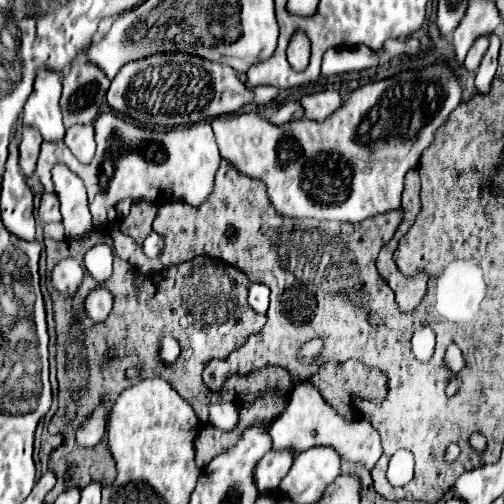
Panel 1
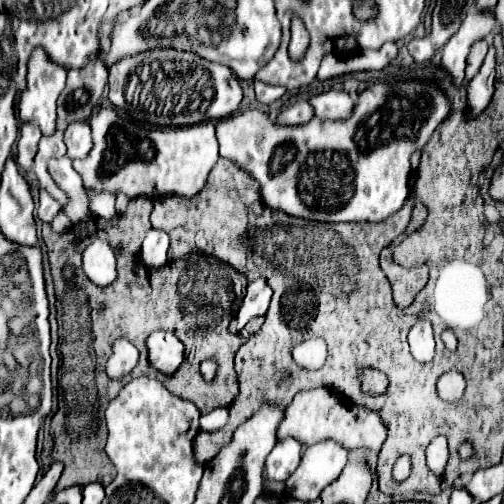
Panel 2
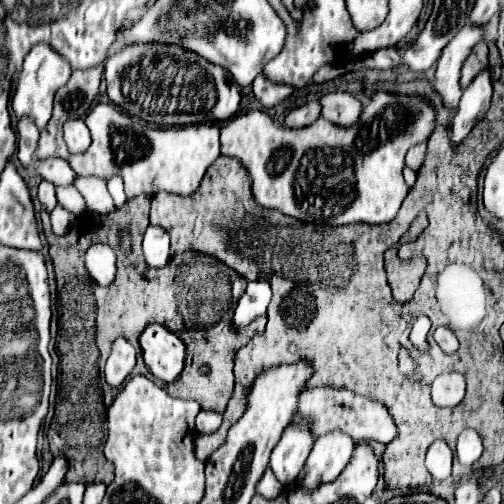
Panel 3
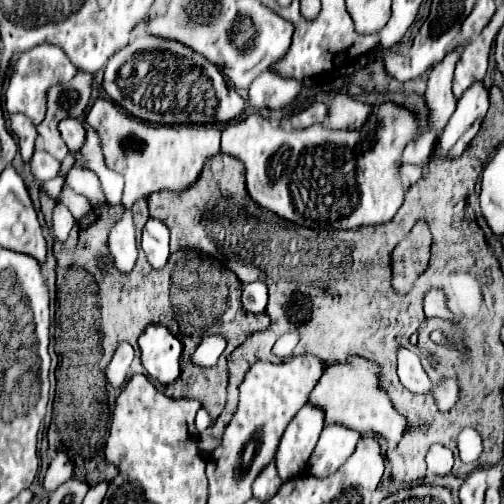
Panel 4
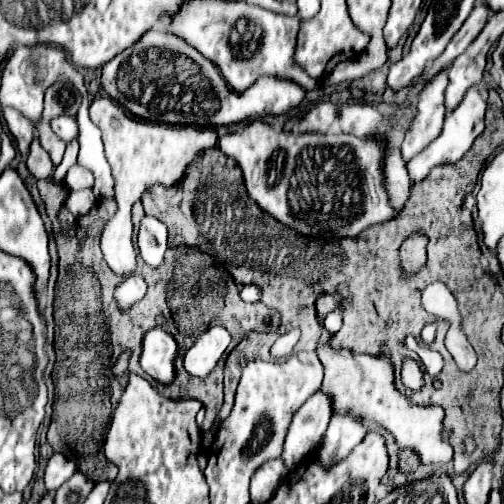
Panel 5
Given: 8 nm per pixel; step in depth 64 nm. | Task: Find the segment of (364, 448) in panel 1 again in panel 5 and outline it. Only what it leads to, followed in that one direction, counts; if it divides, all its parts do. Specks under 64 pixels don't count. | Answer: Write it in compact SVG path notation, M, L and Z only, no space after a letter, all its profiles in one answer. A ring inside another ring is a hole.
M324 330L318 346L318 358L324 364L324 382L320 386L322 392L332 396L334 414L354 414L362 424L378 424L388 430L400 448L414 450L424 464L446 464L453 460L453 448L442 442L442 416L444 410L440 406L422 408L410 404L410 400L396 392L392 382L392 362L386 356L368 356L368 354L352 354L346 350L332 350L328 344L330 332Z

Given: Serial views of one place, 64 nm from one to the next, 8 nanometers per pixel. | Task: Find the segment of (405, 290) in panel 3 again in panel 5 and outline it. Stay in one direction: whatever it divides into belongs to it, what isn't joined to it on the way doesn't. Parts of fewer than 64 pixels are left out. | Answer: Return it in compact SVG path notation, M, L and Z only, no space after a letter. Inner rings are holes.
M416 232L408 240L402 242L402 246L398 250L400 252L402 276L416 274L418 270L424 268L424 264L426 264L426 244L428 244L428 236L424 236L422 232Z

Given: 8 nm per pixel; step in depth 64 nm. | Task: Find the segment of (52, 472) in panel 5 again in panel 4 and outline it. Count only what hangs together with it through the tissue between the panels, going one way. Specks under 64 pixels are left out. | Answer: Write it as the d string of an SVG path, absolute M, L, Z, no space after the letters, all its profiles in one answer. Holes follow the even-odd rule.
M60 452L52 462L50 462L50 466L48 466L48 470L46 470L46 476L44 476L44 482L42 482L42 488L46 490L46 492L54 492L60 484L64 484L66 480L70 480L70 476L72 476L72 462L70 462L70 458L64 454L64 452Z

